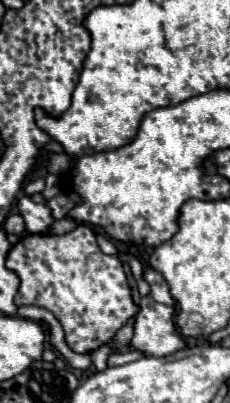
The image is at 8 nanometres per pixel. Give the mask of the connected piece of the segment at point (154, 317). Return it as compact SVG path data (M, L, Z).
M150 294L142 298L142 308L136 316L132 346L150 356L170 356L186 346L176 322L176 308L156 302Z

